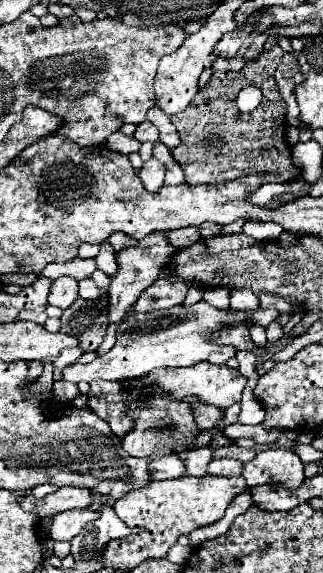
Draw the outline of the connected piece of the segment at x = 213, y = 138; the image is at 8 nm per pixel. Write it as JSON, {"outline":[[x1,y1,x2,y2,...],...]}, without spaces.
{"outline":[[274,47,264,51,258,59,246,61,238,73,214,73,204,91,194,97,194,103,172,117,180,135,180,145,172,149,172,157,180,163,188,185,220,185,250,173,264,173,268,183,286,183,300,175,292,165,292,151,286,143,286,121,276,121,278,105,266,101,266,115,258,111,262,100,258,87,274,75,282,55,284,51]]}

